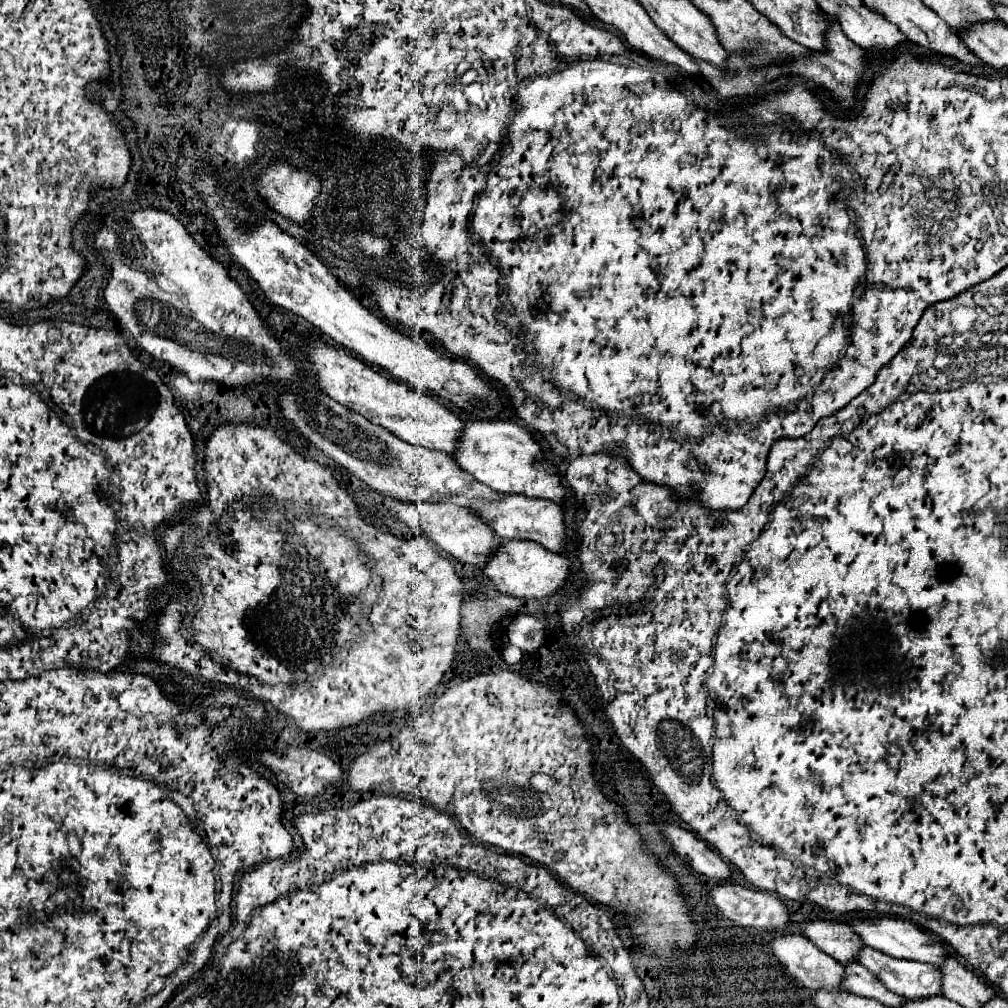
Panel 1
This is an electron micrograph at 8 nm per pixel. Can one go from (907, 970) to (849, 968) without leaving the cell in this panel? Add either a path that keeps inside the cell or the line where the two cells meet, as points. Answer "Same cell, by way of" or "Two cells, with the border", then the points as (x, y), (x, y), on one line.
Two cells, with the border (857, 960), (862, 967), (873, 973), (890, 991), (904, 998)

